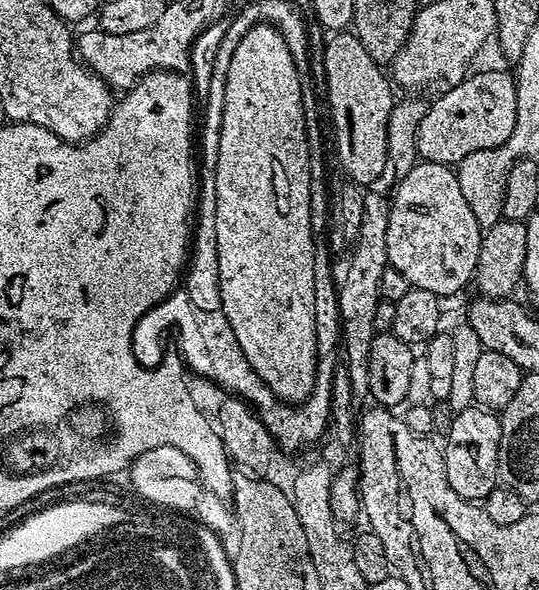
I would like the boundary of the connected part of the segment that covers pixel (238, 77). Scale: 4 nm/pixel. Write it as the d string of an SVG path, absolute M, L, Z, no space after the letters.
M258 24L249 30L241 39L234 41L231 57L229 58L229 70L223 77L223 117L219 120L217 129L219 135L219 145L215 148L215 204L213 210L217 214L217 270L219 271L219 285L221 286L221 309L225 318L229 320L233 328L234 337L237 338L237 346L241 346L241 354L249 360L249 366L257 372L261 382L273 390L276 401L287 403L287 406L302 404L315 385L315 372L320 367L319 355L317 354L317 326L315 325L315 271L313 270L313 258L317 247L316 237L311 230L311 175L309 174L309 142L307 141L307 123L303 113L303 77L297 74L297 66L293 66L293 54L289 54L289 46L285 46L285 38L279 33L279 30L272 24Z

